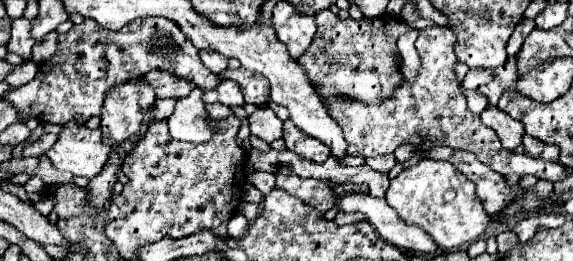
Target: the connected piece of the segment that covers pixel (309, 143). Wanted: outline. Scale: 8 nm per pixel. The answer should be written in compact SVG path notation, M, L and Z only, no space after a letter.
M284 121L284 141L286 141L286 149L308 159L314 163L324 163L330 157L330 149L320 143L318 139L308 137L306 133L300 133L300 129L296 129L296 125L292 125L292 121Z

